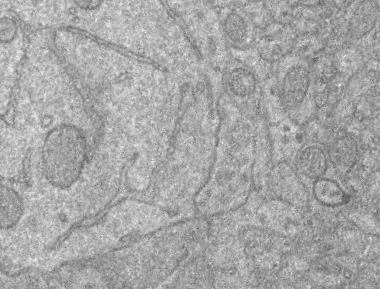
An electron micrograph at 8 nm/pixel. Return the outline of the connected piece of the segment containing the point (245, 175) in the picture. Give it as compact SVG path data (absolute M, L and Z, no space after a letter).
M224 91L218 99L220 125L217 131L215 159L204 186L194 201L199 216L210 218L240 207L253 189L252 169L255 161L255 119L245 115Z

